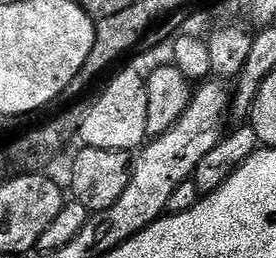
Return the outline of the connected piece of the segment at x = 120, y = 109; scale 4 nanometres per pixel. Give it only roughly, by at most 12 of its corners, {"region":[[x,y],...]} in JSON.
{"region":[[122,71],[90,103],[82,147],[147,142],[143,72]]}

